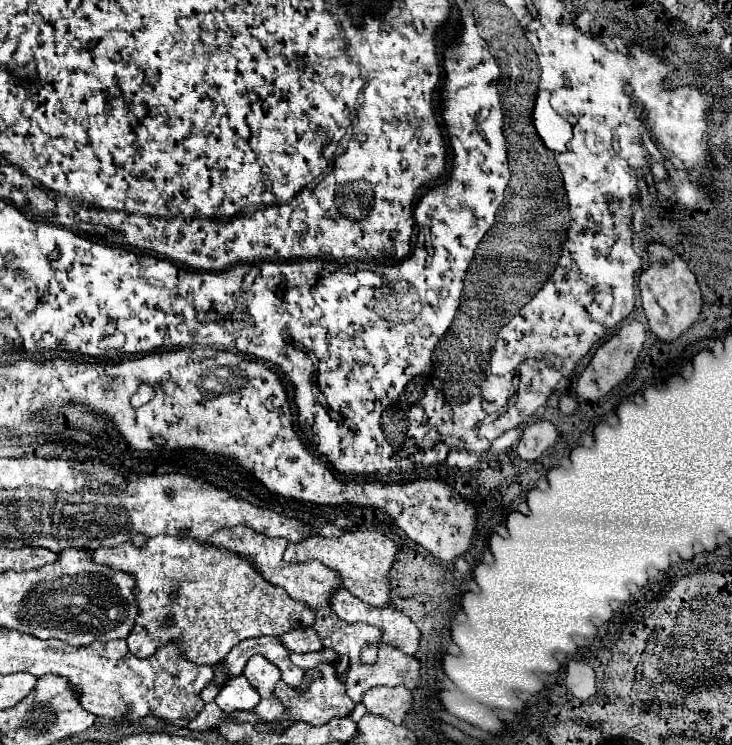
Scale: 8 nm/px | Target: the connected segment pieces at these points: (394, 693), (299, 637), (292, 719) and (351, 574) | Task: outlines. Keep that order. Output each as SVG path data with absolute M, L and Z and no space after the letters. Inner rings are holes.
M404 685L372 687L362 697L362 703L368 707L368 713L382 715L394 725L402 725L406 713L412 709L412 691Z
M294 629L294 631L288 631L286 635L282 635L280 639L282 639L282 643L286 643L286 649L290 649L294 653L312 653L312 651L320 651L324 647L318 633L312 629Z
M334 675L334 677L320 677L314 679L306 689L294 689L288 687L282 679L276 683L274 689L276 699L280 699L286 707L286 721L288 723L308 723L308 725L326 725L332 717L346 717L354 711L354 701L346 695L344 683Z
M354 531L344 533L342 537L310 537L302 543L288 543L288 561L320 561L326 567L338 571L344 581L344 589L354 593L360 601L374 605L374 607L386 607L392 603L392 589L388 583L388 573L394 563L398 547L392 539L388 539L382 533L376 531Z

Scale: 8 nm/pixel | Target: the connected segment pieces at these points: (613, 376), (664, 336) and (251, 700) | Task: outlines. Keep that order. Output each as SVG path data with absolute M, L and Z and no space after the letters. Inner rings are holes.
M632 321L620 327L620 331L616 335L612 335L604 345L600 345L592 357L592 361L588 363L588 367L584 369L584 373L578 377L578 399L580 401L596 401L602 395L606 395L612 387L616 387L618 383L622 383L628 373L634 369L634 363L642 351L646 339L646 331L644 325L640 321Z
M648 243L648 269L640 275L640 297L642 307L648 317L650 331L662 341L674 341L680 337L700 315L702 309L702 295L696 283L694 273L688 269L684 259L674 253L670 247L662 243Z
M232 677L216 697L216 703L222 711L252 711L258 705L260 697L256 687L244 677Z

